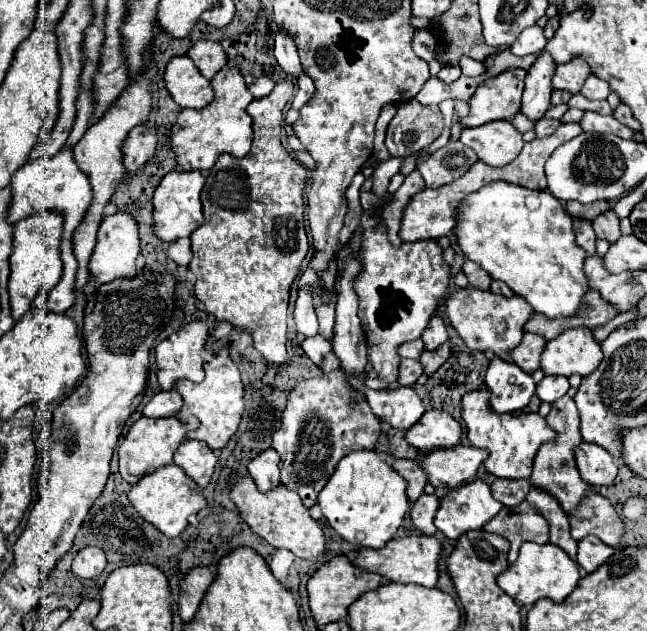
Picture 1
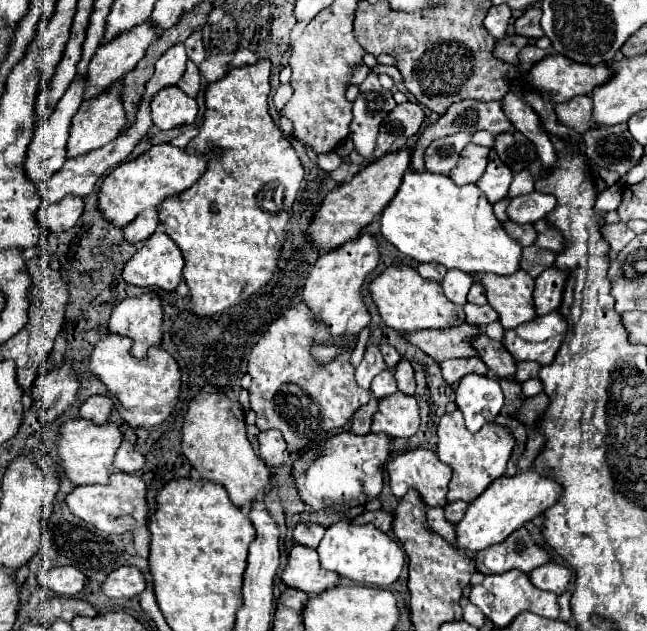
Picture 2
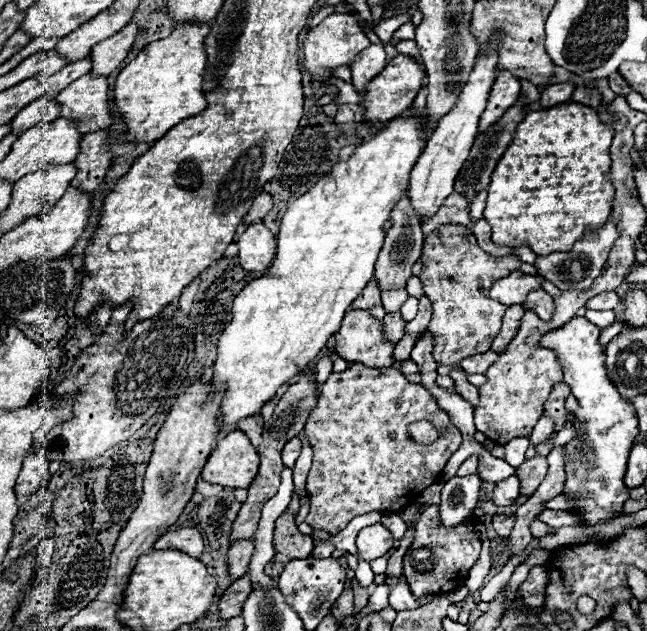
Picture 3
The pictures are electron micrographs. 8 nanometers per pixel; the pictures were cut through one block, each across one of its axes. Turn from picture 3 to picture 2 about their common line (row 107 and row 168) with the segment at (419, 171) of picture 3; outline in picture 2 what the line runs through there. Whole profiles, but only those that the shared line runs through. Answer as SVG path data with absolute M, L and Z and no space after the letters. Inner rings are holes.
M470 142L464 148L464 152L460 154L460 160L458 160L456 168L450 172L450 178L458 186L476 182L484 174L486 166L488 166L488 152L490 152L490 148L478 146L478 144L472 144Z

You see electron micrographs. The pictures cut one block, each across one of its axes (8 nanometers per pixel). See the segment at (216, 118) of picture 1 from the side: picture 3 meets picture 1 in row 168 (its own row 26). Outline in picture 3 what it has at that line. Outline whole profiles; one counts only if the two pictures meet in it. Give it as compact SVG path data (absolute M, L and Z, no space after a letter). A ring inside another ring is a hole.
M184 24L168 38L148 44L116 78L114 84L114 112L122 118L128 130L124 142L134 146L154 144L180 120L200 114L206 108L202 94L202 74L206 68L204 38L210 26Z

